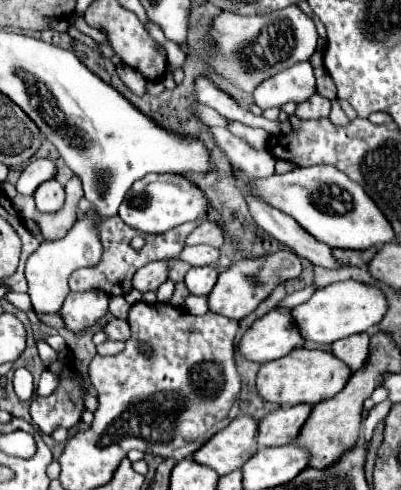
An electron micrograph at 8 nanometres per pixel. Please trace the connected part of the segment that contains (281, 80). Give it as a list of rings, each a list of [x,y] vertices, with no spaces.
[[[309,61],[297,63],[297,67],[289,67],[261,83],[253,91],[253,101],[261,109],[283,107],[289,101],[303,103],[315,93],[315,77]]]

